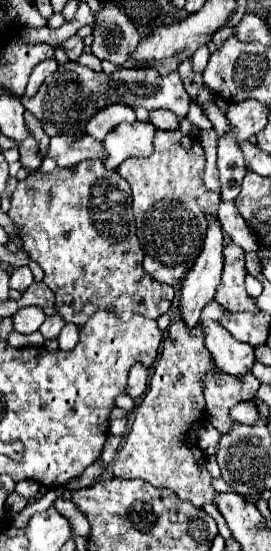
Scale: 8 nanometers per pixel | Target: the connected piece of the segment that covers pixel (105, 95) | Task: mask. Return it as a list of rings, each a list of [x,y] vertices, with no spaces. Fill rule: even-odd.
[[[67,61],[59,67],[57,79],[55,73],[45,79],[39,91],[31,99],[23,99],[27,111],[31,111],[43,125],[43,131],[49,137],[67,135],[71,139],[81,139],[85,135],[87,121],[103,107],[111,103],[125,103],[129,107],[143,107],[147,111],[169,109],[177,117],[185,117],[189,111],[189,95],[183,89],[181,75],[169,73],[159,75],[151,69],[117,69],[113,73],[93,71],[77,61]]]

